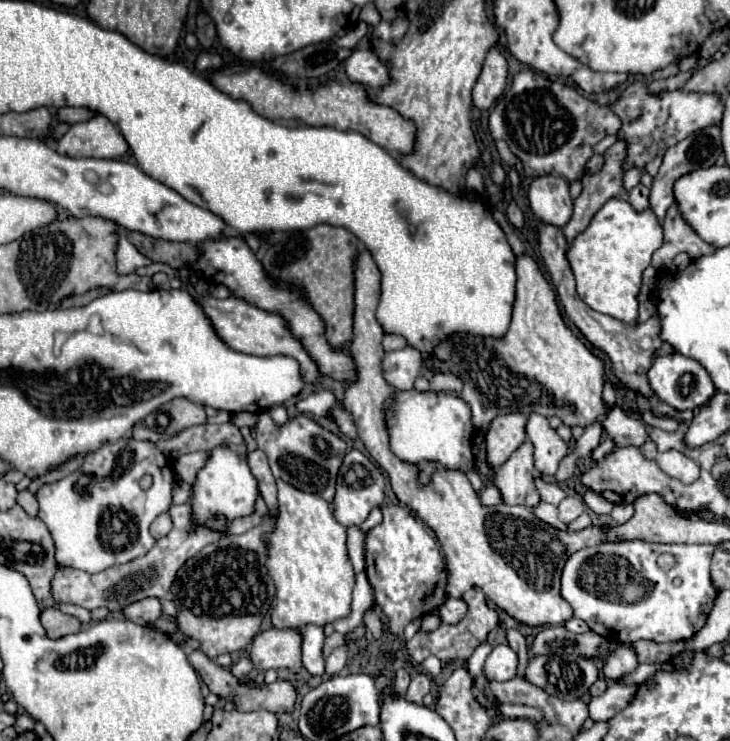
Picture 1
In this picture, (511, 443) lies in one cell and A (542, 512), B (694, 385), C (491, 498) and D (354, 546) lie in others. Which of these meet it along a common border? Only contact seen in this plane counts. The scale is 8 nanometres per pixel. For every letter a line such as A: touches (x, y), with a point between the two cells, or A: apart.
A: apart
B: apart
C: apart
D: apart

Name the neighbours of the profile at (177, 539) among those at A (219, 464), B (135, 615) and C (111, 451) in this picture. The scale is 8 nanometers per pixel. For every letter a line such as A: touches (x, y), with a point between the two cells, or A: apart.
A: touches (199, 527)
B: touches (139, 600)
C: touches (110, 566)

